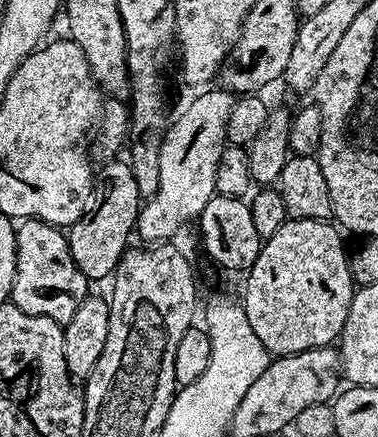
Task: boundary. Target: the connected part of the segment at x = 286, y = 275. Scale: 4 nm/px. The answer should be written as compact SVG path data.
M287 218L273 236L263 240L254 265L246 272L248 280L244 283L242 306L246 321L250 321L250 329L254 329L269 356L293 355L306 349L330 347L339 340L354 294L352 274L348 268L349 252L346 247L344 251L343 237L331 222L323 219Z

